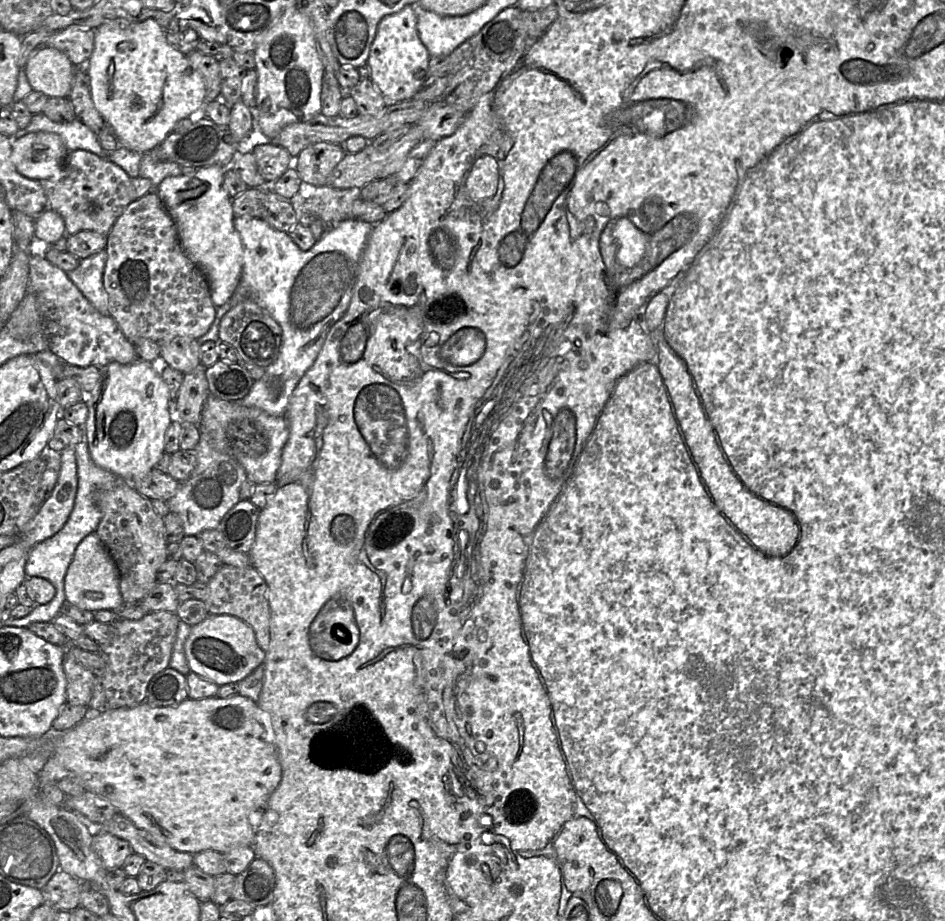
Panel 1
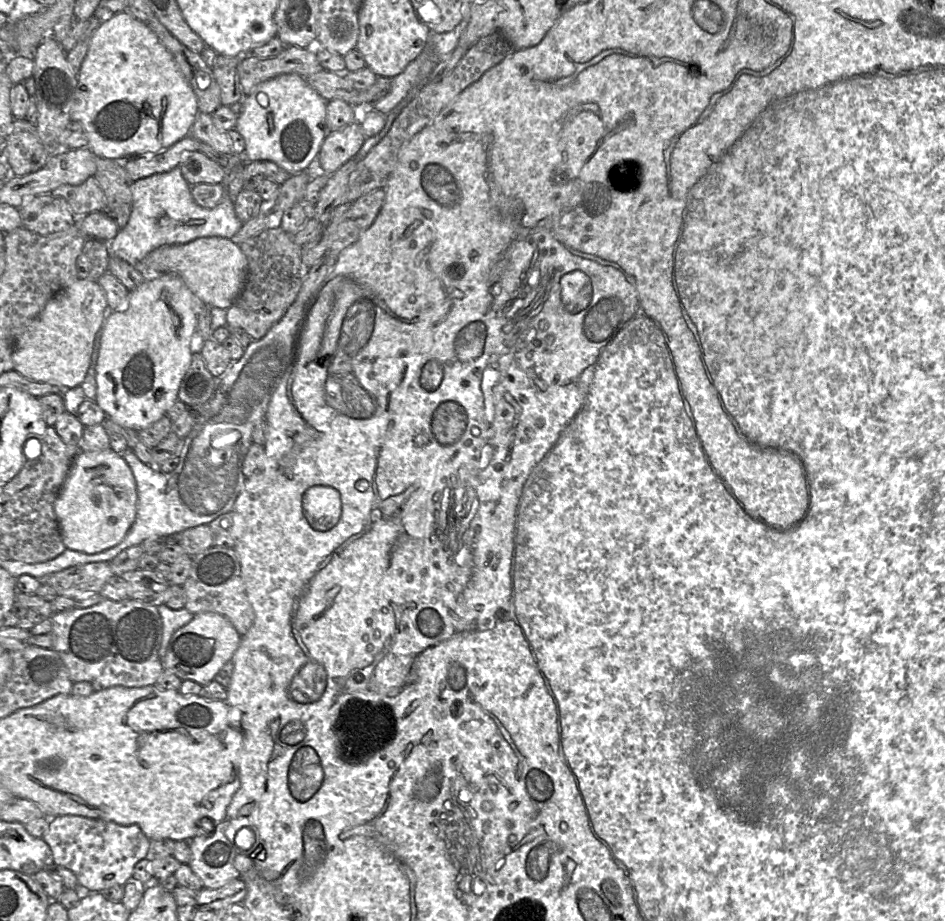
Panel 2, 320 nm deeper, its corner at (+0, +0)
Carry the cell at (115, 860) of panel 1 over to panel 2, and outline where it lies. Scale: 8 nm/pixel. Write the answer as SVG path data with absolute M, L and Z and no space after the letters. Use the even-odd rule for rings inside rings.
M83 816L49 818L49 828L42 839L51 850L54 863L76 875L80 899L112 886L124 886L132 879L135 865L142 859L149 859L151 855L151 839L138 825L121 825Z

